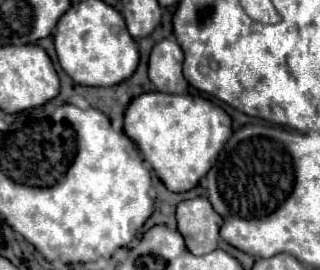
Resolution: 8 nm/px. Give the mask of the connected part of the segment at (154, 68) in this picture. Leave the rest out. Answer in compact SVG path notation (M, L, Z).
M175 39L159 41L149 57L149 79L163 93L185 93L187 81L181 73L183 51Z

